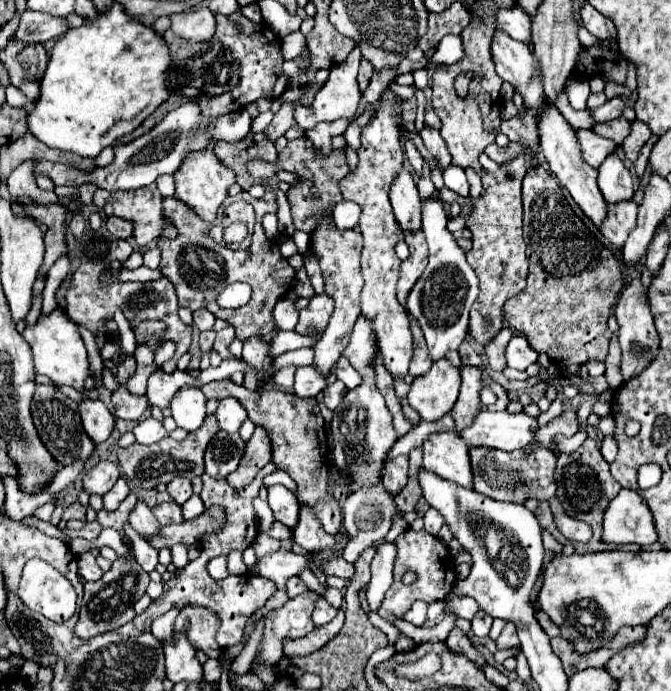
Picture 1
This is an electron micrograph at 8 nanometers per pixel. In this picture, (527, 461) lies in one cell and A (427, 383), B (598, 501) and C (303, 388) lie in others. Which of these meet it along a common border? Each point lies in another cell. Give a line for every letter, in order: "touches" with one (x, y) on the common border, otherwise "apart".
A: apart
B: touches (554, 477)
C: apart

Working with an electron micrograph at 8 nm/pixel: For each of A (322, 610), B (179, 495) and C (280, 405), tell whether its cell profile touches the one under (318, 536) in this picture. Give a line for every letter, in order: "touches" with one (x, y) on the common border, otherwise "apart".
A: apart
B: apart
C: touches (318, 519)

